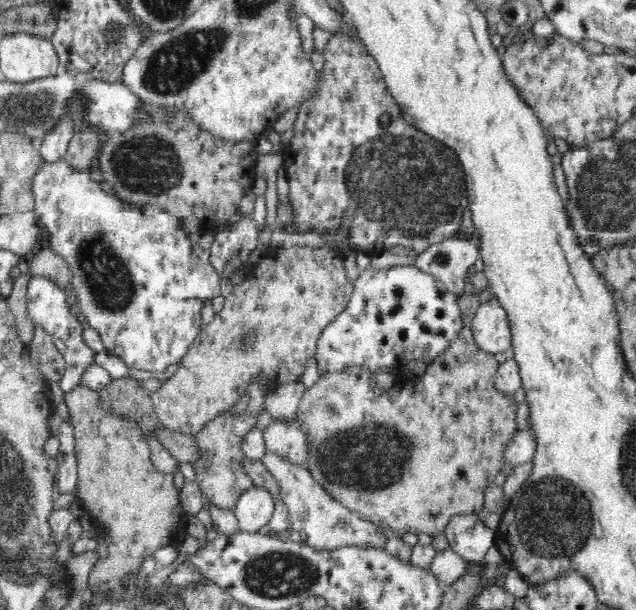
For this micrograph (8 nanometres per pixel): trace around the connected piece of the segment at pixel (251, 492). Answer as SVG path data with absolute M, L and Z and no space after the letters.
M253 485L240 496L232 509L238 519L240 530L257 533L268 525L275 510L275 501L270 491Z

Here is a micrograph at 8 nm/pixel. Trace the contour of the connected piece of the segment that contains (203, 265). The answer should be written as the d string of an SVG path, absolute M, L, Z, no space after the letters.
M65 157L49 161L44 158L38 164L38 170L33 176L32 190L35 198L35 207L32 213L36 221L40 221L40 228L44 230L46 242L44 247L60 254L69 263L72 269L73 306L85 326L96 329L101 336L104 348L117 355L128 368L147 370L148 372L166 372L171 365L181 362L188 352L188 347L194 342L197 334L201 331L200 318L204 301L220 296L219 272L211 266L210 251L203 250L191 242L184 230L179 229L179 221L169 212L162 210L156 205L143 204L132 205L116 198L100 189L97 182L92 181L89 171L76 170L68 163Z

